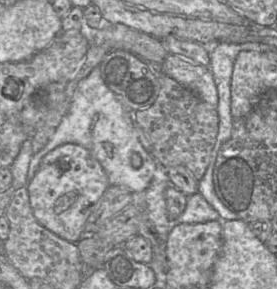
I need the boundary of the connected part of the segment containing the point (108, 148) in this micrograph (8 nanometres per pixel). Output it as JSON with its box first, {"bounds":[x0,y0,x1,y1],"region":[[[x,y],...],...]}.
{"bounds":[27,68,161,194],"region":[[[94,68],[86,78],[78,83],[70,106],[48,143],[32,156],[27,174],[28,182],[34,178],[42,159],[48,153],[63,144],[72,143],[84,147],[98,160],[107,174],[110,185],[125,187],[133,194],[143,194],[154,177],[158,176],[161,167],[139,141],[132,113],[126,108],[121,98],[106,85],[101,76],[100,68]]]}

